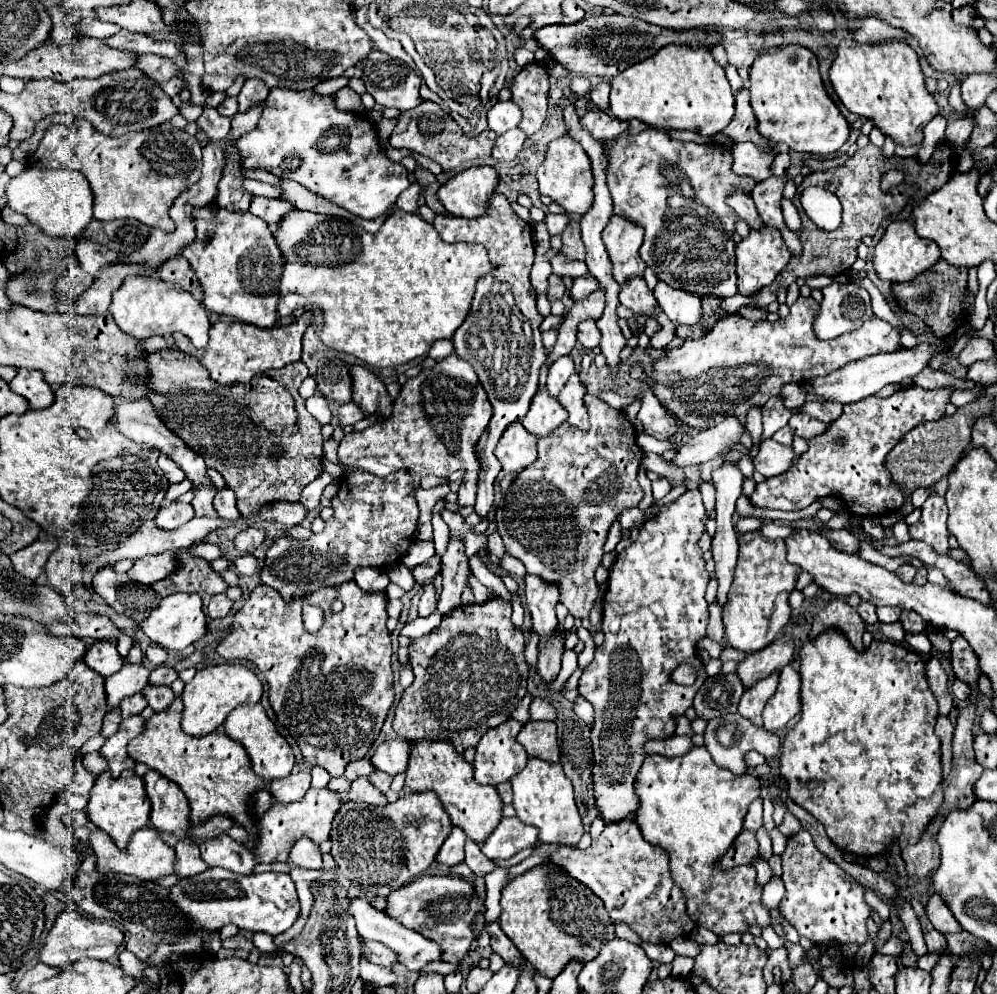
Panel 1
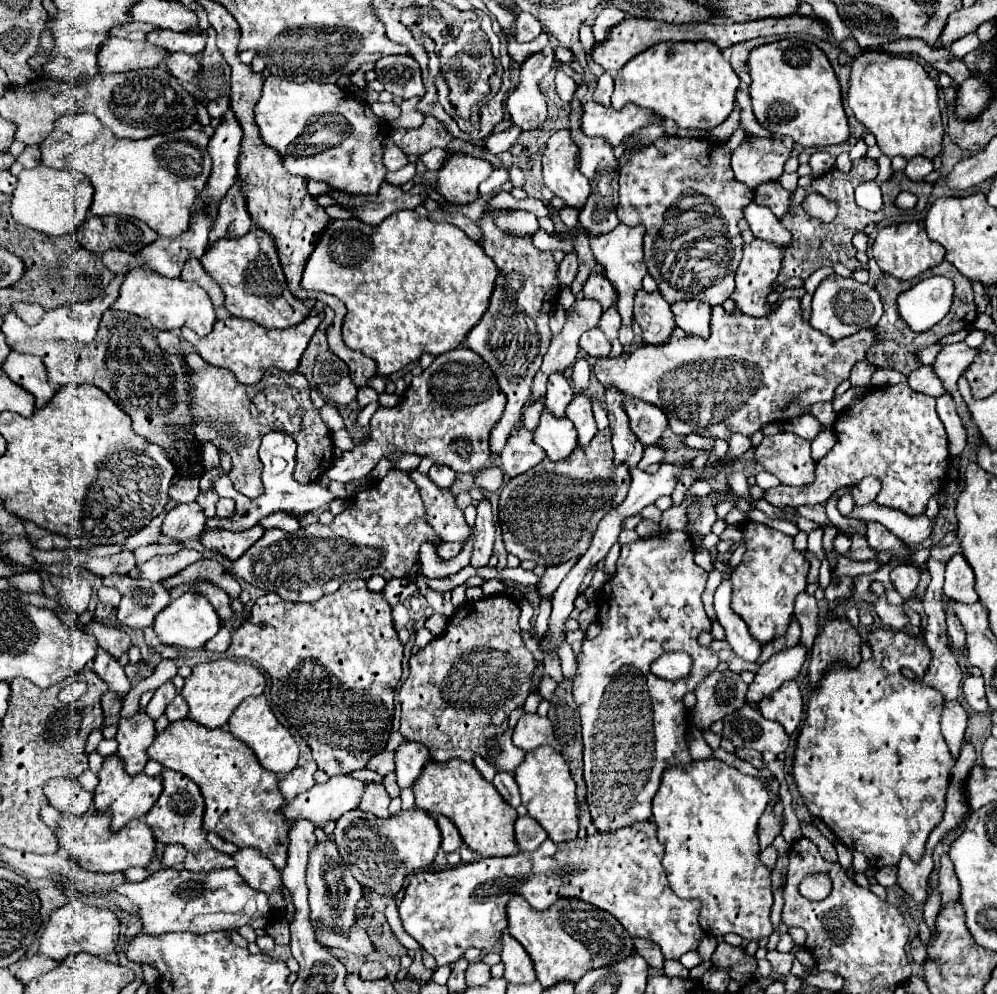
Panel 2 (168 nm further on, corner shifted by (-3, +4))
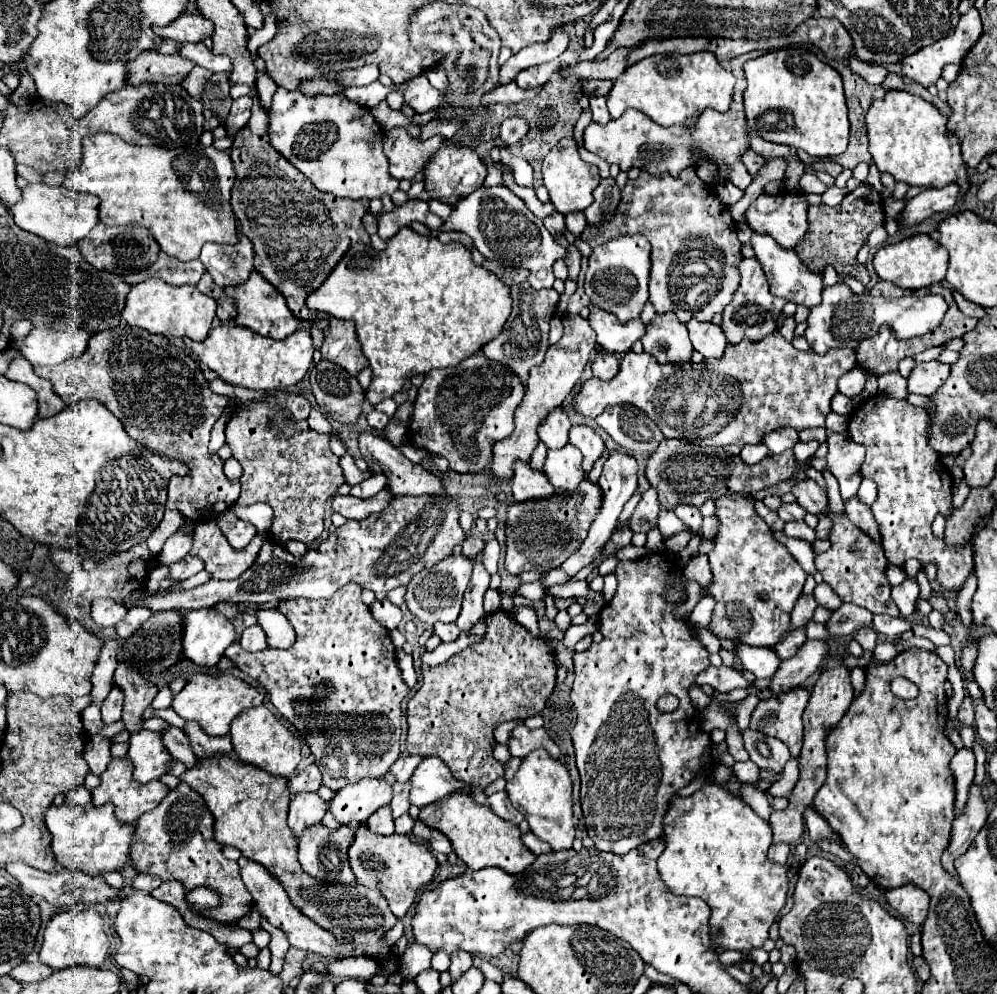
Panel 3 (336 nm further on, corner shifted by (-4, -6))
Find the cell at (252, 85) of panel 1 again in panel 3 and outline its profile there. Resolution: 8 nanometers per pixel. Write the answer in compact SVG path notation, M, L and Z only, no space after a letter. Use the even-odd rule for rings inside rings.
M267 73L257 77L257 93L259 93L257 99L261 101L261 105L265 107L265 111L269 111L269 107L271 107L271 99L273 99L275 91L277 91L277 85L275 85L275 81L273 81Z

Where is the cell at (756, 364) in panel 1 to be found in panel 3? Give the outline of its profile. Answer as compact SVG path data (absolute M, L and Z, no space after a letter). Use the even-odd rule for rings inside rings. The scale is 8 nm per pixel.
M779 331L767 335L767 339L759 343L739 343L739 347L727 347L723 359L705 359L703 363L685 363L683 367L663 365L659 371L659 363L649 353L633 353L629 351L621 359L619 375L611 383L603 383L599 379L589 379L581 385L577 395L571 401L571 407L585 415L597 417L607 405L613 403L631 403L643 409L659 427L665 437L673 439L691 439L701 447L727 447L727 445L749 445L761 443L763 435L779 429L793 427L797 431L805 427L825 427L825 417L831 411L831 397L837 393L837 381L843 373L847 373L855 365L853 349L829 351L827 355L817 355L813 351L803 353L797 351L789 341L783 339Z

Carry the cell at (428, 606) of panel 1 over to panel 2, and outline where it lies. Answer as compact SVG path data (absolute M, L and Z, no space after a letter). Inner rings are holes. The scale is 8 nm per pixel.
M434 613L432 617L428 617L428 619L426 619L426 627L432 631L432 635L438 635L438 633L442 633L442 631L444 631L444 627L446 627L446 619L444 619L442 615Z

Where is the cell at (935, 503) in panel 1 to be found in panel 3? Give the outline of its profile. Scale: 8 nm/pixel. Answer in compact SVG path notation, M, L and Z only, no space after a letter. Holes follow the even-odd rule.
M875 395L867 399L857 413L851 415L849 421L849 435L855 443L861 443L867 447L865 463L861 467L861 475L869 477L877 483L877 499L871 505L871 511L875 515L875 521L879 525L879 533L883 537L885 557L891 565L903 565L907 559L917 559L921 565L933 563L937 567L937 583L943 591L957 593L965 579L973 573L973 543L965 543L963 547L947 545L943 539L935 537L931 531L933 519L937 513L943 517L951 517L953 505L951 505L951 475L947 475L945 467L941 465L941 459L931 451L927 443L927 413L923 407L909 405L903 399L893 399L885 395Z

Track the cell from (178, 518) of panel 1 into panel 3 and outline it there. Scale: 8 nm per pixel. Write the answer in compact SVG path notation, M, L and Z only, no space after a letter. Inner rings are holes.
M177 531L175 535L171 535L165 541L163 551L159 553L159 561L163 565L171 565L171 563L183 559L189 553L189 549L191 549L191 535L183 535Z

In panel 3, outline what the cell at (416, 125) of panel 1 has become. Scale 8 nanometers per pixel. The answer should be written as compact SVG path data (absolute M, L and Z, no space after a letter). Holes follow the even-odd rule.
M395 127L383 137L383 153L389 159L389 173L393 179L413 179L423 171L423 163L441 147L443 137L419 141L409 137L405 127Z

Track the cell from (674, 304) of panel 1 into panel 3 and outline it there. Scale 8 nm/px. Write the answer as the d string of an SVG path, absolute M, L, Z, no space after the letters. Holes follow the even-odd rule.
M693 317L687 323L687 329L689 329L689 339L691 339L695 351L699 351L705 359L709 359L709 357L721 359L723 357L727 341L725 341L725 335L719 325L701 323Z

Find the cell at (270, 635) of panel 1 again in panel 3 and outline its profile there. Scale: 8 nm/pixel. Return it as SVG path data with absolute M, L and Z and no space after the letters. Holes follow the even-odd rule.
M357 583L341 587L329 599L283 601L279 611L289 619L297 633L293 647L287 651L267 647L265 651L249 653L239 643L233 643L227 647L225 657L243 673L257 679L269 691L273 707L305 737L315 757L315 765L323 775L323 785L343 789L367 775L383 777L399 759L401 701L409 693L395 661L395 647L389 639L389 631L373 619L369 607L361 601L361 587Z

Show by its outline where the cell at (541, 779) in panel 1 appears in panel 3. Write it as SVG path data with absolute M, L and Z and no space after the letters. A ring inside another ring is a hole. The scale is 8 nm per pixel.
M545 749L531 751L519 765L515 777L507 781L507 795L513 807L527 819L531 831L551 843L555 851L571 849L575 839L573 811L571 811L571 777L565 765L557 759L551 759Z

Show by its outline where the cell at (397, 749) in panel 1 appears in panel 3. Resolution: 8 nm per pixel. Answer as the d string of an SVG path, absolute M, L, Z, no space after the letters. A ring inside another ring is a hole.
M425 757L423 763L415 769L415 775L411 777L411 805L417 805L419 809L459 791L469 793L475 803L487 805L485 789L455 779L441 759Z

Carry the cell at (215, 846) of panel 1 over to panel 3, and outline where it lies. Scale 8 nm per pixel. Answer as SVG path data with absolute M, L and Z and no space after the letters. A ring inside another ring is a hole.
M241 857L237 863L239 863L239 867L241 867L243 883L245 883L245 887L249 889L249 893L253 895L253 903L255 903L255 907L259 909L259 913L265 915L271 925L279 927L279 929L287 935L287 939L289 939L289 943L291 943L293 947L305 949L305 951L313 951L313 953L319 953L319 955L325 955L325 957L335 955L335 953L339 953L339 955L351 955L351 943L339 943L339 941L335 941L335 937L333 937L331 933L327 933L327 931L323 931L319 925L311 923L311 919L307 919L307 917L289 901L289 897L287 897L283 885L281 885L279 881L275 881L273 875L269 875L269 871L267 871L263 865L259 865L259 863L255 863L255 861L247 859L247 857Z

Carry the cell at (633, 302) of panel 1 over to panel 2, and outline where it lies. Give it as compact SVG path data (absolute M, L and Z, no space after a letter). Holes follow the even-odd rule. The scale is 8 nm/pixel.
M644 289L636 291L634 317L644 331L646 343L658 345L670 339L670 331L674 329L674 315L670 311L670 303L662 297L660 291L654 293L646 293Z

